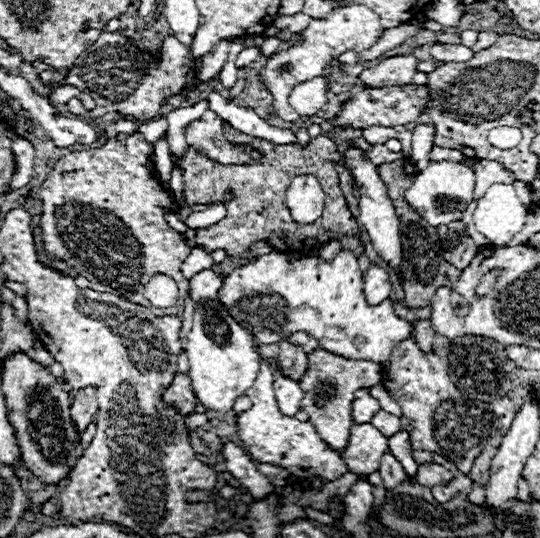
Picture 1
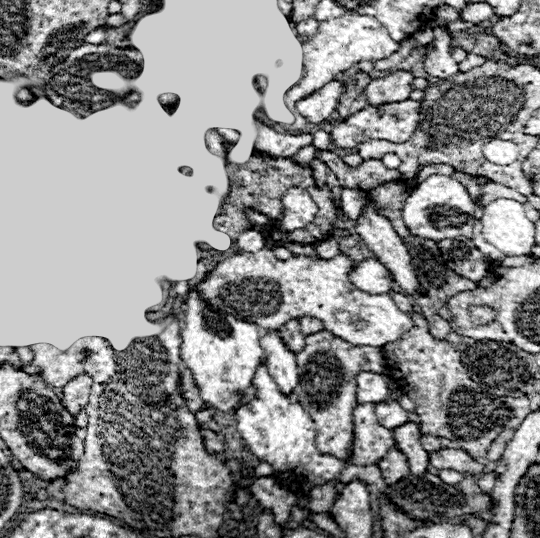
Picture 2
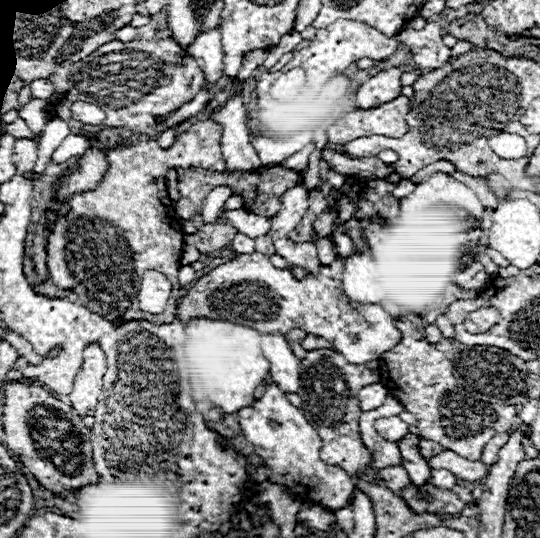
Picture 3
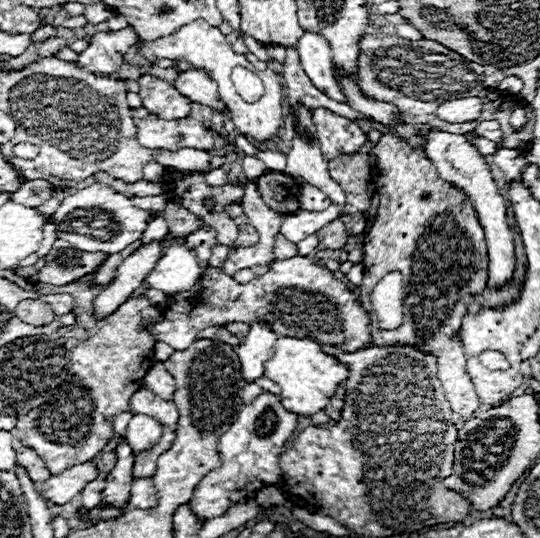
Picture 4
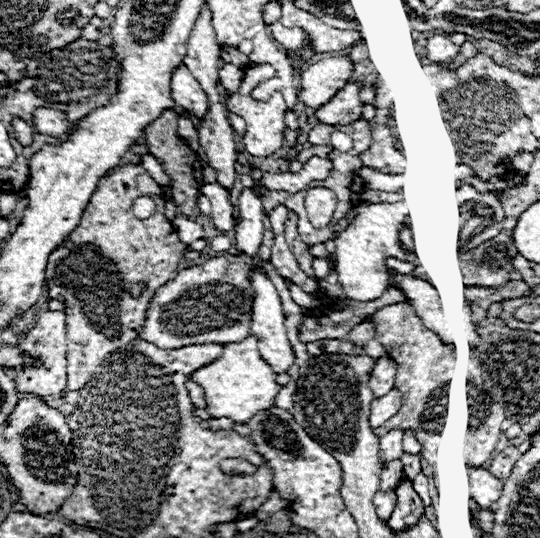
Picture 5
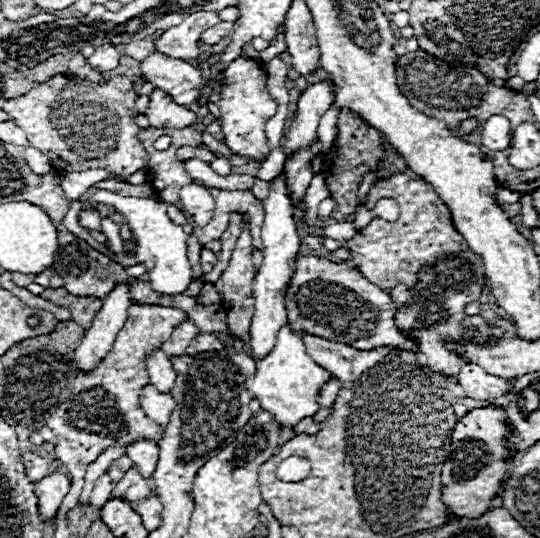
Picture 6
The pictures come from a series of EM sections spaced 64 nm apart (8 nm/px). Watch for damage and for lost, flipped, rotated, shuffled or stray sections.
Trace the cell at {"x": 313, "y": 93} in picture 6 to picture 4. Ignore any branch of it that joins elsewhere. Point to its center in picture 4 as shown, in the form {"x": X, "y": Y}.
{"x": 313, "y": 52}

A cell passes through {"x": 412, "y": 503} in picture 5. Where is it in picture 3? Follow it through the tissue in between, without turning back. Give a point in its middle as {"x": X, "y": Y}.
{"x": 418, "y": 466}

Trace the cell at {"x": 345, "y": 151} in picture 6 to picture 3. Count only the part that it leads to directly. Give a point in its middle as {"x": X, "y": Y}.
{"x": 194, "y": 185}

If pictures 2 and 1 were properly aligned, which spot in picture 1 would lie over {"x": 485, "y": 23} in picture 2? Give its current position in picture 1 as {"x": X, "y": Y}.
{"x": 495, "y": 4}

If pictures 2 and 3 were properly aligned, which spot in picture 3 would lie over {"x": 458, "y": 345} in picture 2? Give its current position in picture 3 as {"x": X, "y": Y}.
{"x": 448, "y": 352}

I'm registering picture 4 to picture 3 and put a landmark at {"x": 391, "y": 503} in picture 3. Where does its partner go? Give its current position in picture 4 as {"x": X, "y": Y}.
{"x": 149, "y": 511}

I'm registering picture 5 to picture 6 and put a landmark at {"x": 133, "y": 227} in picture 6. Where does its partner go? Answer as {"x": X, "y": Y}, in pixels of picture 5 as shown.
{"x": 392, "y": 231}

